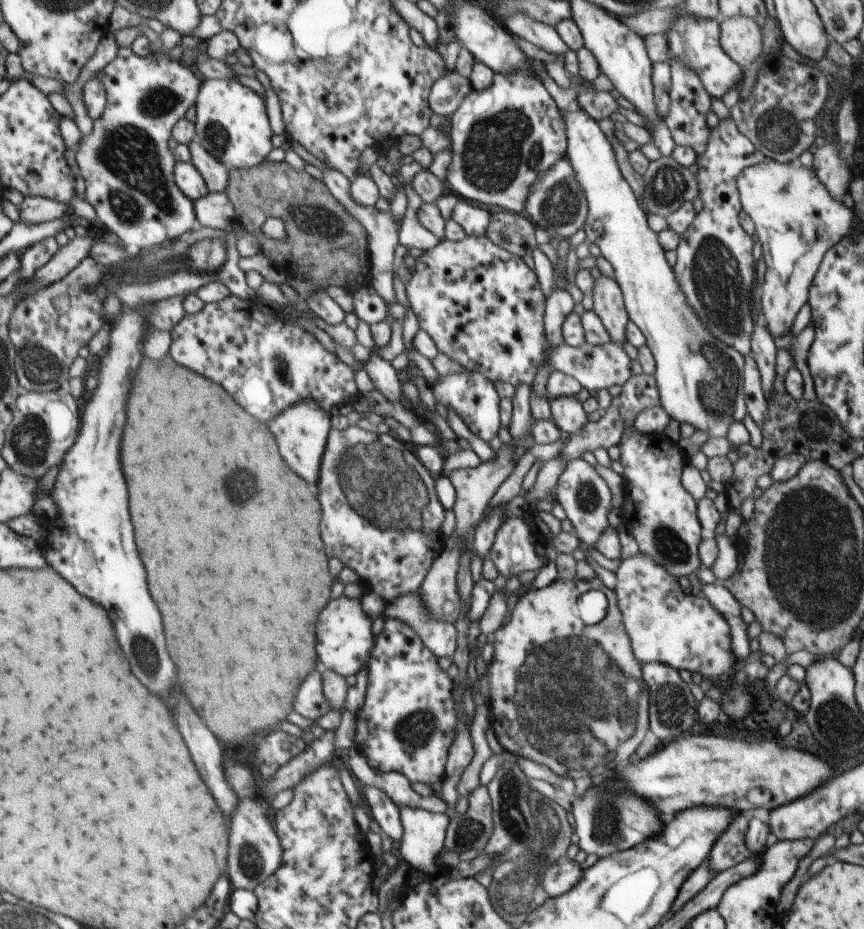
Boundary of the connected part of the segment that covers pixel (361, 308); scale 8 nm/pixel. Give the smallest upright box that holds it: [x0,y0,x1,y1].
[352,283,389,325]

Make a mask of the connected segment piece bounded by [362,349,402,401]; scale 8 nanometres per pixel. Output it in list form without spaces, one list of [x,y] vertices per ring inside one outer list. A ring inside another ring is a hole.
[[[377,349],[372,350],[369,359],[362,364],[362,368],[368,373],[375,388],[384,396],[393,401],[402,399],[402,390],[397,371],[392,367],[390,361],[382,359],[378,355]]]

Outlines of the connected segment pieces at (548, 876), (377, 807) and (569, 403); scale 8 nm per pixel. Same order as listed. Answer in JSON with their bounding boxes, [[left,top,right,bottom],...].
[[542,857,583,897],[362,784,403,845],[548,395,588,435]]

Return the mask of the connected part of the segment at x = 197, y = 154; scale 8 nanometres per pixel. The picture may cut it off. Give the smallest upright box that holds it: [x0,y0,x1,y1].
[188,139,229,192]

